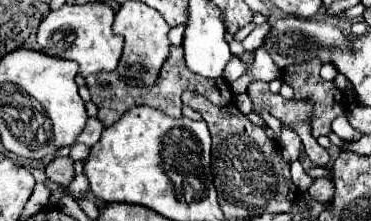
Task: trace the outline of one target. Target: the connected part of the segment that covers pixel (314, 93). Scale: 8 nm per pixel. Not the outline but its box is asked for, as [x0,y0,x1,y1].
[281,60,349,136]

